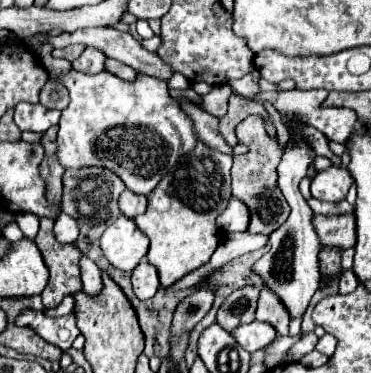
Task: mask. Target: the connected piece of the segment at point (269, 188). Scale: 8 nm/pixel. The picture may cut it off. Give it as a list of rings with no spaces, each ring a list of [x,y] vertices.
[[[250,115],[246,117],[238,129],[238,139],[240,143],[248,145],[250,151],[246,155],[238,155],[234,157],[234,167],[232,167],[232,197],[244,201],[252,213],[250,219],[250,233],[262,233],[262,235],[270,235],[272,231],[276,231],[290,215],[290,207],[284,201],[284,195],[278,189],[278,175],[276,175],[276,167],[280,163],[282,157],[282,149],[278,147],[276,139],[266,135],[264,129],[264,119]]]

